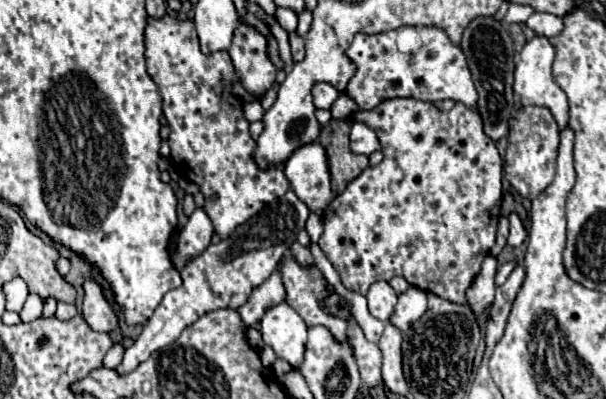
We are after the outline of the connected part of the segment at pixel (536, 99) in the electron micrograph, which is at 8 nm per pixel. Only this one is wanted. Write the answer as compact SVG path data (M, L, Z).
M534 37L526 43L522 53L518 55L518 65L514 71L514 91L520 93L522 105L542 105L552 111L558 129L562 131L568 125L568 101L566 93L552 79L552 63L554 63L554 47L546 37Z

